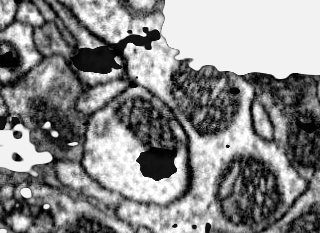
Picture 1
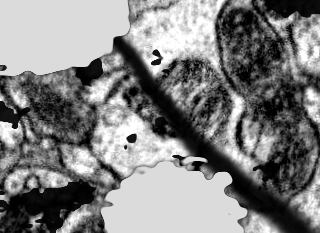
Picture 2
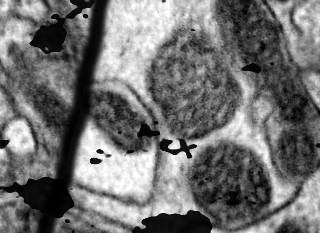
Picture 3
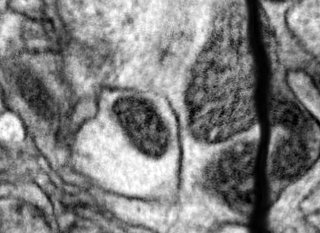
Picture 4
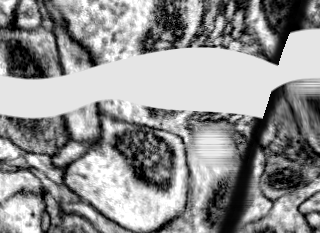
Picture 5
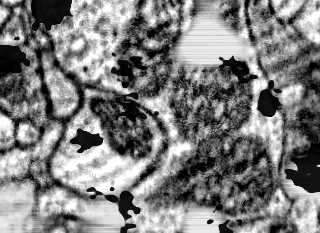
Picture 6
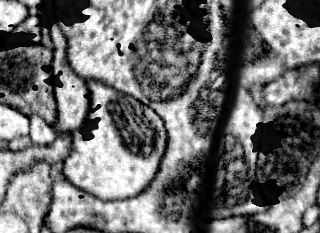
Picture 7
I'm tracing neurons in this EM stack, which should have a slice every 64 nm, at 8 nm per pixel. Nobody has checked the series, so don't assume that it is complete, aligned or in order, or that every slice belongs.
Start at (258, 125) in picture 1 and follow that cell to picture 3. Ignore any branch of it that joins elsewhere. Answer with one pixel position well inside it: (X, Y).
(262, 107)

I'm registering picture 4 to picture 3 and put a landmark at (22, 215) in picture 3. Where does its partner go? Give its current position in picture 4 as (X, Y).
(15, 208)

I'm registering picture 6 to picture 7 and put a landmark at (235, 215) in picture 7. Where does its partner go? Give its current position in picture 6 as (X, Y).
(260, 216)

